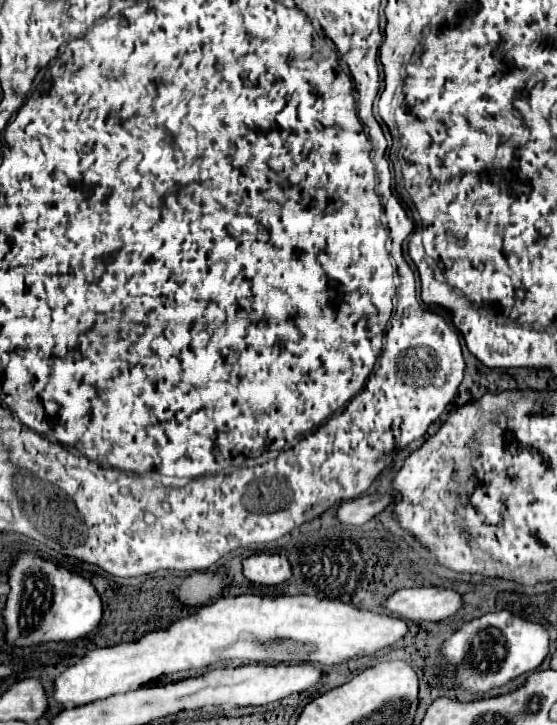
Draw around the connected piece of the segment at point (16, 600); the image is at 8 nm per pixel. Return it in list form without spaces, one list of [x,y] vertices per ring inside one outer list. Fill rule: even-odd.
[[[22,555],[10,569],[10,593],[4,607],[4,641],[12,647],[32,647],[50,641],[76,641],[96,629],[102,603],[90,581],[50,561]]]

